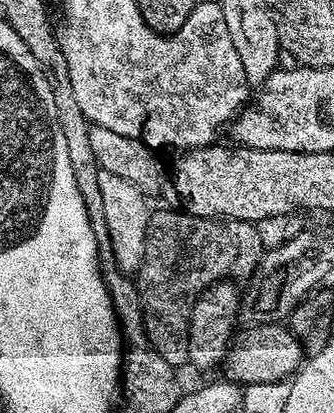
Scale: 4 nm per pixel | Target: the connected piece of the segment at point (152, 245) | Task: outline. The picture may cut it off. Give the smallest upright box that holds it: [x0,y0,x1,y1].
[138,207,266,367]

